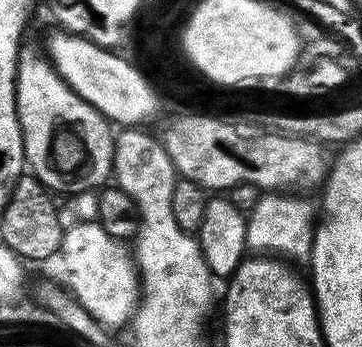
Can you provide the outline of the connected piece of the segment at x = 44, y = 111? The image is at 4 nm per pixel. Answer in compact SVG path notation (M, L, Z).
M27 60L18 66L16 80L16 107L18 120L24 137L24 161L27 169L49 191L60 194L80 194L83 190L95 191L109 181L112 174L112 147L114 145L114 130L111 130L109 119L99 110L91 106L82 96L75 94L63 78L57 76L51 69L42 70L31 66Z

